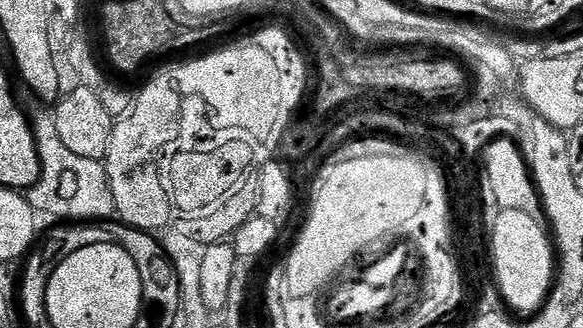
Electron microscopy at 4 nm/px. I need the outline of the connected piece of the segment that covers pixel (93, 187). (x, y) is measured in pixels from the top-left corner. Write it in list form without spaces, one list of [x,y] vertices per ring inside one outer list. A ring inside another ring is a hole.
[[[39,105],[29,115],[31,132],[35,135],[35,144],[39,150],[39,179],[29,191],[31,206],[36,212],[56,215],[59,221],[110,220],[115,215],[115,202],[107,180],[106,166],[100,160],[72,153],[57,133],[54,110],[47,108],[46,111],[43,107],[46,106]]]

